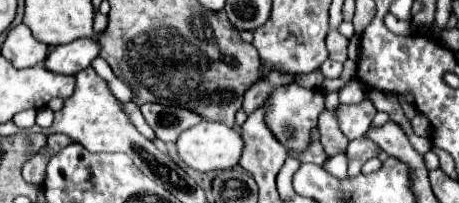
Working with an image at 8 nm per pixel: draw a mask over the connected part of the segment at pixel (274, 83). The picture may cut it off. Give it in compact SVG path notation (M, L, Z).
M275 72L269 74L269 76L265 76L265 78L259 78L259 80L245 92L243 110L249 114L251 110L263 106L265 100L269 98L269 94L271 94L275 88L279 88L279 86L283 86L283 84L287 84L287 82L293 82L293 80L295 80L295 78L287 78L287 76L275 74Z

